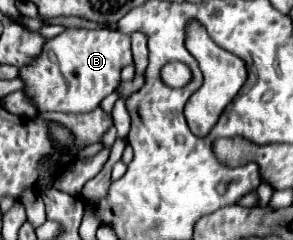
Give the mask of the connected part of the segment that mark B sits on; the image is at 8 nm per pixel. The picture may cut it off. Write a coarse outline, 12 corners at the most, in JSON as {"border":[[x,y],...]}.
{"border":[[72,30],[20,68],[40,112],[92,112],[132,62],[130,36]]}

